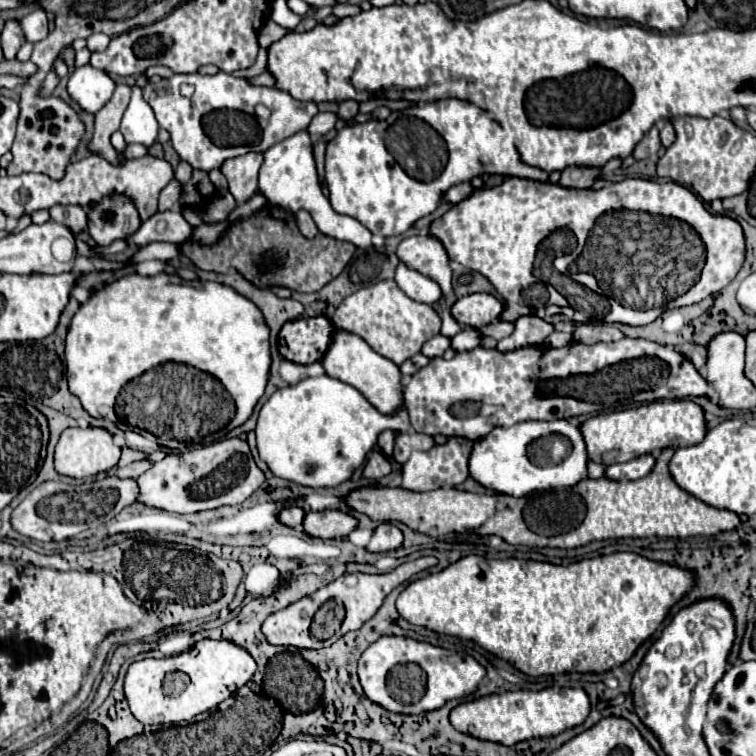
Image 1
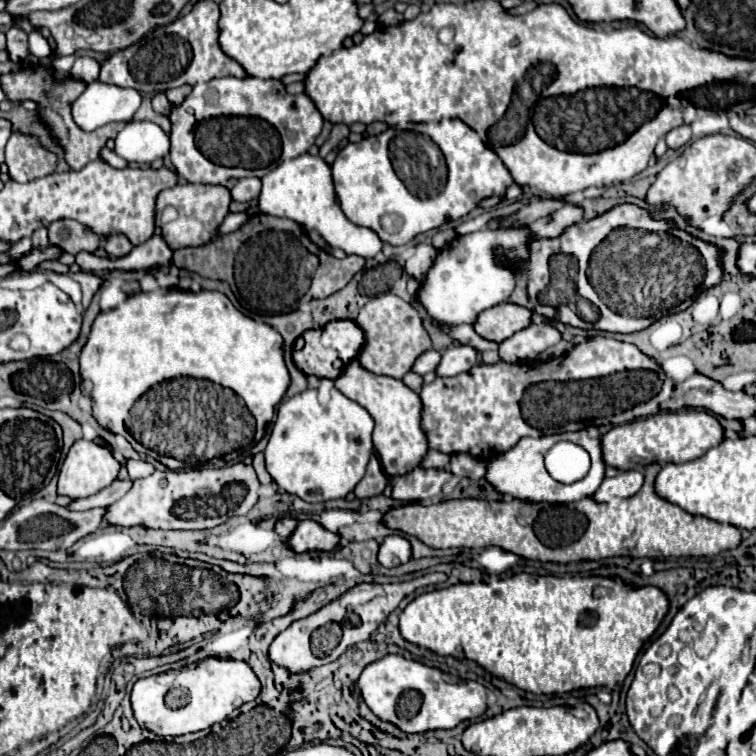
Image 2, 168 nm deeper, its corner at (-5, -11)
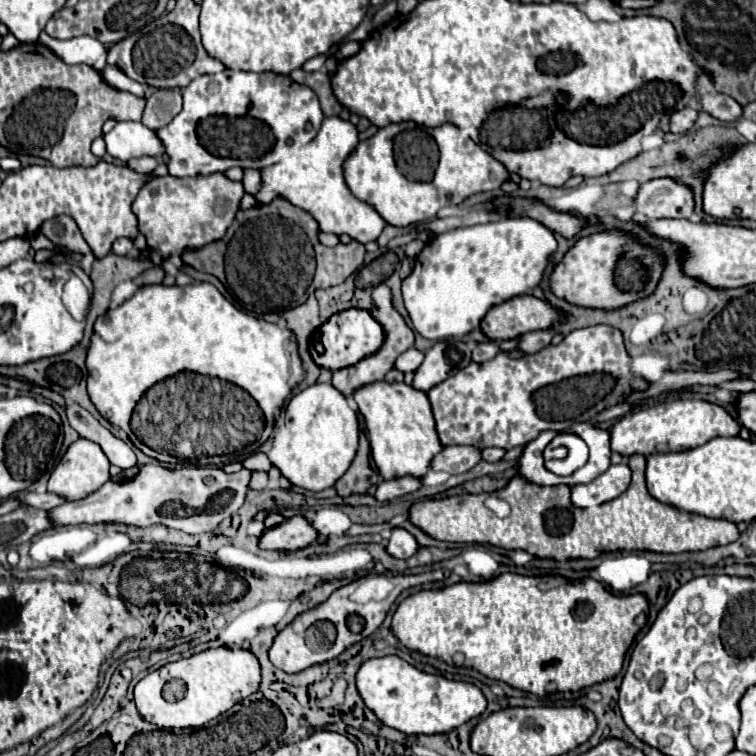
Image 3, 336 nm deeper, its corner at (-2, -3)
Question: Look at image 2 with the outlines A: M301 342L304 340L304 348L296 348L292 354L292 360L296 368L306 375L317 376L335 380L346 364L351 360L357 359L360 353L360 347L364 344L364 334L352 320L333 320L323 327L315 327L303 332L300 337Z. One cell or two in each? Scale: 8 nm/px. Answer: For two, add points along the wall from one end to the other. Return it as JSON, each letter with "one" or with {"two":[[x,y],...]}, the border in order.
{"A":"one"}

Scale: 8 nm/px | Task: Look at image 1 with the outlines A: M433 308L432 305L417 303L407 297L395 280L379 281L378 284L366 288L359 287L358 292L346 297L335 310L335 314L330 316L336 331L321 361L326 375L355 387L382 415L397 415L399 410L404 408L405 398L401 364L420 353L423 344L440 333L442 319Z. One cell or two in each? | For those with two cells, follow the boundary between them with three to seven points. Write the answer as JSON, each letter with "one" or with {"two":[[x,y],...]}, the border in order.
{"A":{"two":[[336,330],[341,329],[360,336],[374,350],[399,366]]}}

